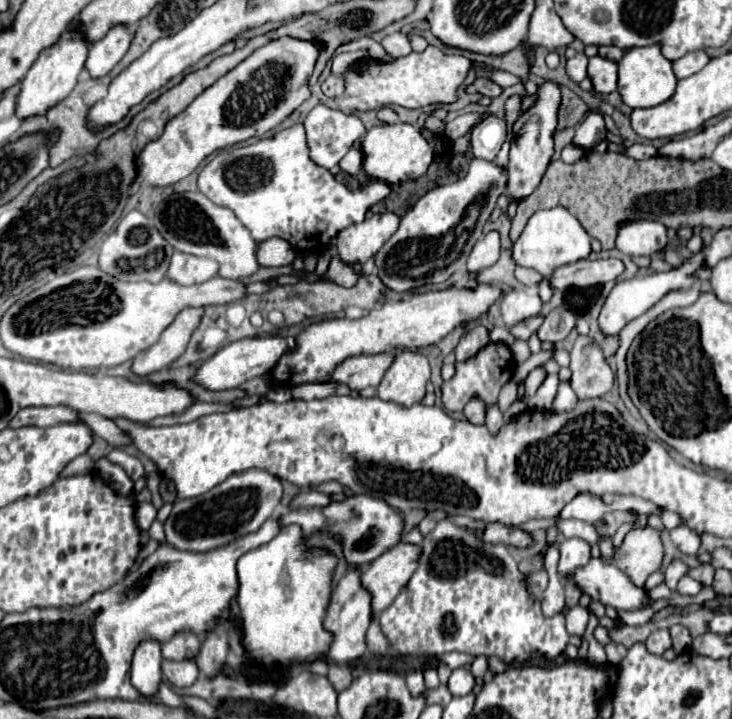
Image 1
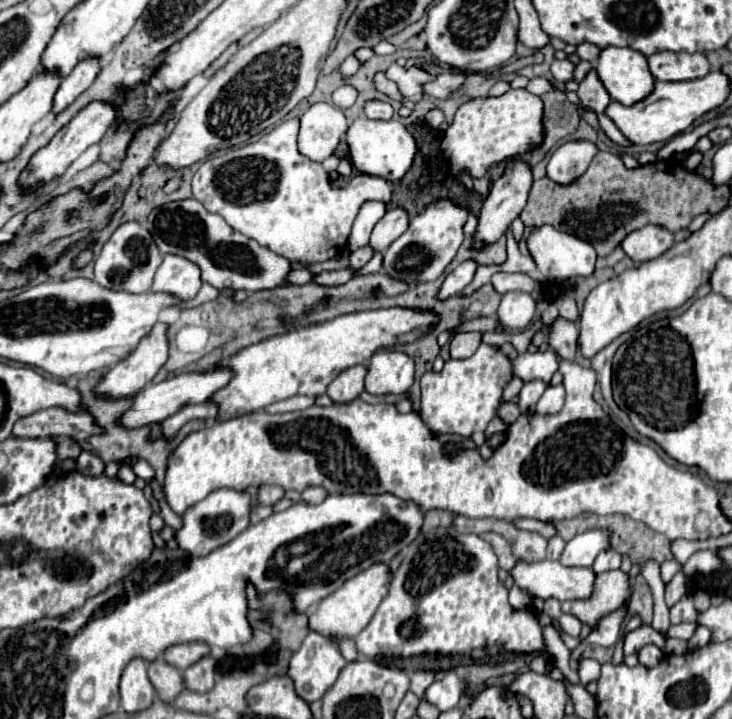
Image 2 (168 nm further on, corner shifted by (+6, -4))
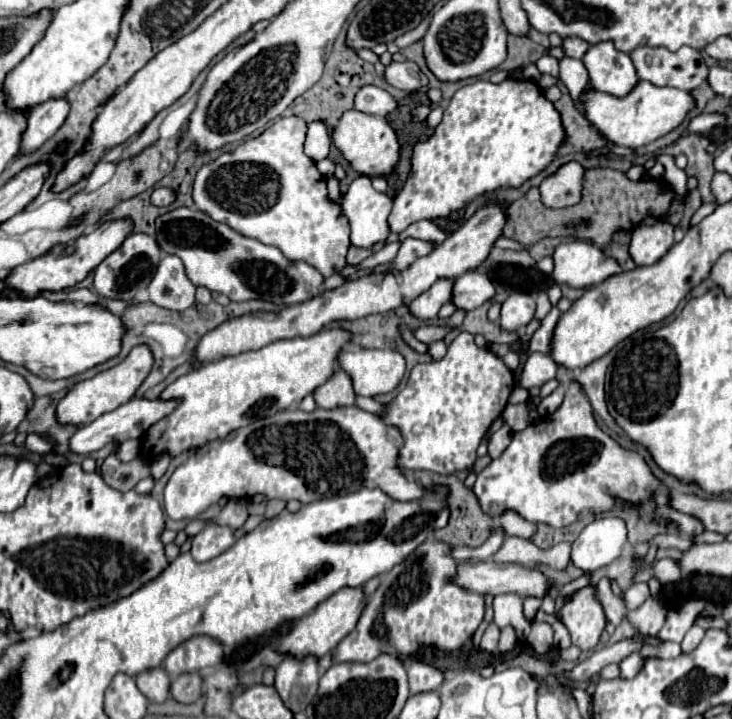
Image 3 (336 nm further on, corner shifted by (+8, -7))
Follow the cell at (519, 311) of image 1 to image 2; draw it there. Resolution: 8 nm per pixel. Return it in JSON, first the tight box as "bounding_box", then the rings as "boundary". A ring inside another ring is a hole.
{"bounding_box":[497,292,535,330],"boundary":[[[507,292],[501,298],[497,316],[505,328],[523,330],[535,318],[535,300],[527,292]]]}

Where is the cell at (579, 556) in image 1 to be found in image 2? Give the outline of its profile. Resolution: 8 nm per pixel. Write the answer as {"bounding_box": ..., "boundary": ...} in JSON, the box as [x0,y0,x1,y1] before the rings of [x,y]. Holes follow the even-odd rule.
{"bounding_box":[561,530,609,566],"boundary":[[[589,530],[583,534],[577,534],[573,540],[567,542],[561,564],[565,566],[591,566],[595,556],[609,548],[609,534],[605,530]]]}

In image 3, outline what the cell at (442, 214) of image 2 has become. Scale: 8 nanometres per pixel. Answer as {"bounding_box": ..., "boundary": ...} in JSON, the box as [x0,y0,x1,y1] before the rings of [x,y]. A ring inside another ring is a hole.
{"bounding_box":[393,239,433,269],"boundary":[[[405,239],[403,245],[401,245],[401,249],[399,249],[399,253],[397,253],[397,257],[395,257],[393,267],[395,267],[395,269],[405,269],[405,267],[409,267],[417,257],[427,255],[431,249],[433,249],[433,245],[427,243],[427,241]]]}

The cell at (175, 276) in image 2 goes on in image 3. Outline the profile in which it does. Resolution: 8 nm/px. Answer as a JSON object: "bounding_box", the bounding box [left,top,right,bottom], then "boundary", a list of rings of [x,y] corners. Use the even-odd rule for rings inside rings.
{"bounding_box":[149,255,195,311],"boundary":[[[165,255],[149,283],[151,301],[163,309],[185,311],[195,303],[195,285],[187,279],[177,255]]]}

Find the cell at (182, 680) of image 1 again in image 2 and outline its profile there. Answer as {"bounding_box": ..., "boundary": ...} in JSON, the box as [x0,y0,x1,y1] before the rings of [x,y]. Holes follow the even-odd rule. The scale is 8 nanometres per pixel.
{"bounding_box":[149,660,183,702],"boundary":[[[153,660],[149,662],[149,680],[155,686],[155,690],[161,694],[165,702],[175,700],[181,690],[183,690],[183,674],[175,666],[163,662],[163,660]]]}

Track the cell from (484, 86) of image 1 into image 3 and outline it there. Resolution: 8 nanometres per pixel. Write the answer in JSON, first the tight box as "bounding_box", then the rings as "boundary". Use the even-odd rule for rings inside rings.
{"bounding_box":[385,61,427,91],"boundary":[[[391,61],[385,67],[385,81],[403,91],[417,91],[423,85],[427,85],[427,77],[419,71],[419,67],[413,61]]]}

